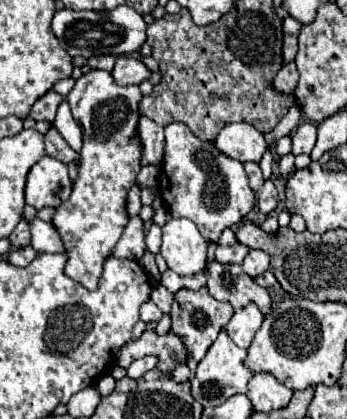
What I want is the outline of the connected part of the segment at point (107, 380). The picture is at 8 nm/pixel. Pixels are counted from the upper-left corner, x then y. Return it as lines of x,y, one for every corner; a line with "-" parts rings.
103,375
95,385
95,389
99,391
101,397
107,397
113,391
113,387
115,387
115,379
111,375

